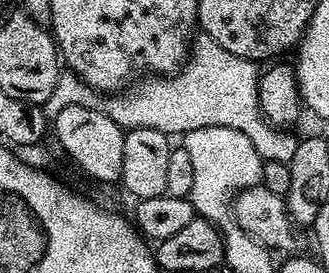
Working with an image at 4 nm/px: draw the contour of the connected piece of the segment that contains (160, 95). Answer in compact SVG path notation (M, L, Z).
M202 34L196 35L191 41L191 51L187 57L187 63L178 72L166 78L147 78L137 82L118 94L111 94L102 101L103 113L113 122L117 122L120 128L130 130L133 128L148 128L149 130L161 130L168 134L184 134L193 130L201 130L207 127L228 127L229 130L239 130L249 136L249 141L257 154L264 162L271 164L290 164L293 158L293 150L297 150L299 140L291 137L290 131L282 127L276 127L268 123L259 108L258 82L261 68L256 61L246 60L237 54L229 54L225 46L217 46L213 38Z

